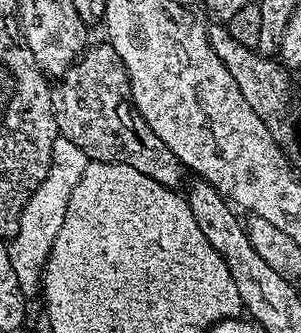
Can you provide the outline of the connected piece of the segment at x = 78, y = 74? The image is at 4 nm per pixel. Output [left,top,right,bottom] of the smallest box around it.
[50,44,184,188]

